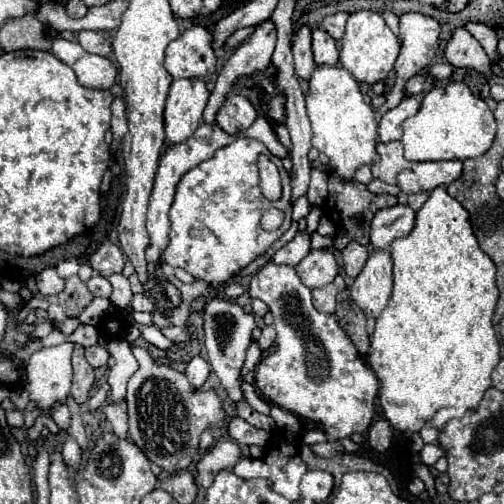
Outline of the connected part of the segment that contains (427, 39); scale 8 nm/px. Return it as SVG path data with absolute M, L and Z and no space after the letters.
M402 14L400 16L400 40L402 40L402 50L400 50L400 56L394 64L394 70L396 70L396 82L394 86L390 88L390 92L386 94L386 102L382 104L382 108L378 108L376 112L382 116L384 112L396 108L396 104L400 104L400 100L404 100L408 94L404 92L404 84L422 72L424 66L430 64L430 60L434 58L436 50L438 50L438 34L440 34L440 24L436 20L432 20L430 16L424 16L424 14Z

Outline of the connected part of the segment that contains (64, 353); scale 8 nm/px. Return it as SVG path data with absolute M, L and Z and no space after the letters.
M64 342L32 354L26 366L26 392L36 408L52 412L56 404L66 404L72 386L72 348L74 344Z

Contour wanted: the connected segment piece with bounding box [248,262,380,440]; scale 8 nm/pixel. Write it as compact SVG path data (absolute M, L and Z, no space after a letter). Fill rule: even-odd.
M268 262L250 282L250 296L260 298L270 306L270 312L274 316L274 330L278 334L276 338L276 352L262 358L262 362L256 366L256 388L264 398L270 398L268 402L300 416L312 422L320 422L324 426L324 432L330 440L348 438L354 432L366 432L374 419L374 400L380 388L380 382L372 368L358 356L350 336L340 326L340 320L336 314L324 314L318 312L312 304L312 290L306 288L296 270L292 266L272 264Z

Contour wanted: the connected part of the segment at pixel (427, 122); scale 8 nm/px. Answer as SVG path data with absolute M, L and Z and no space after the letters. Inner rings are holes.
M450 82L444 88L426 92L418 114L410 116L404 124L404 158L412 162L436 162L436 160L466 160L482 156L494 140L496 120L492 110L480 100L466 84Z

